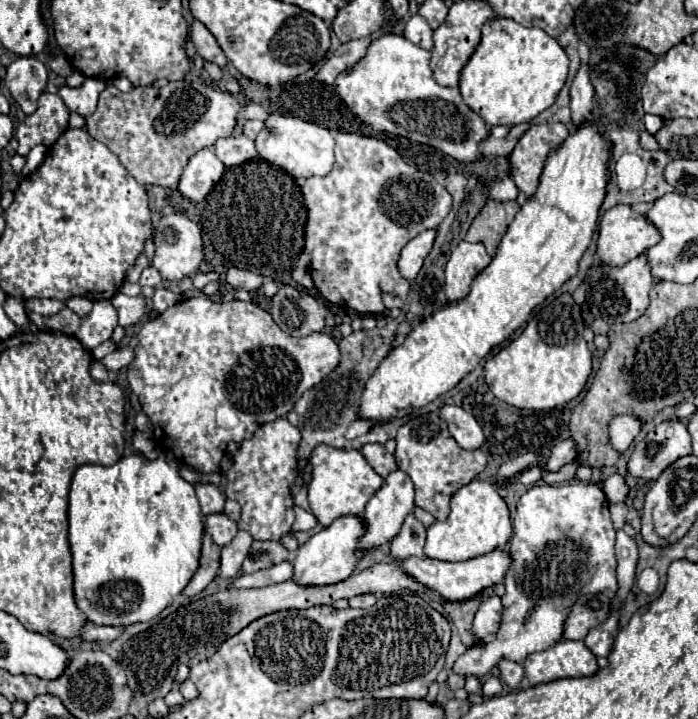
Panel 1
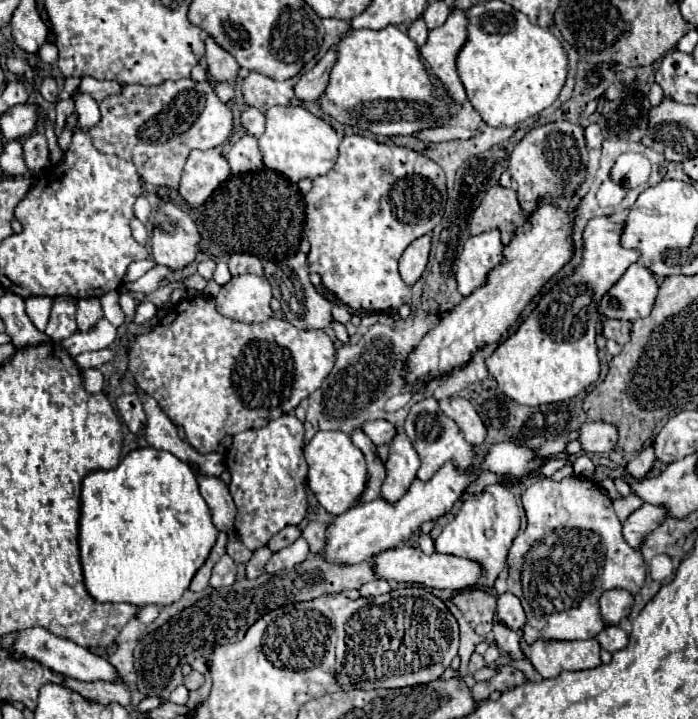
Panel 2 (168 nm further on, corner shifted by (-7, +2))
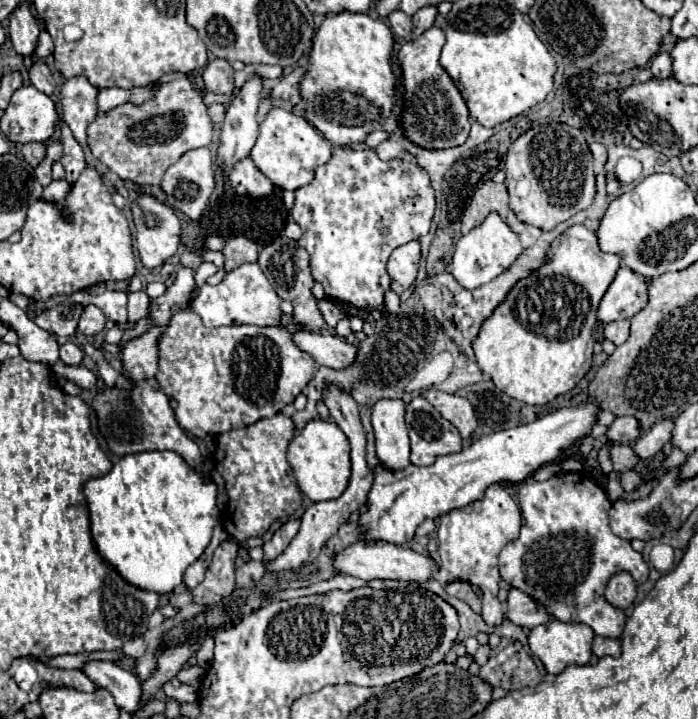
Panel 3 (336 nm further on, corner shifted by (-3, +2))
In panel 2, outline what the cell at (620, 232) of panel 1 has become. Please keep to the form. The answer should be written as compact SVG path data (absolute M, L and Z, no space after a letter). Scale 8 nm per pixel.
M608 217L590 219L582 233L584 245L580 265L572 275L560 279L548 293L544 293L520 327L486 359L490 375L506 397L522 405L566 401L598 379L600 361L594 339L600 313L596 301L600 301L640 257L634 249L620 247L620 225L622 223L608 221Z

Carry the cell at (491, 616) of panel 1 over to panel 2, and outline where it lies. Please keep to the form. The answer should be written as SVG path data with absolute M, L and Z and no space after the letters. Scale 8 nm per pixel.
M504 593L498 597L498 609L496 617L506 623L510 629L522 629L526 623L526 613L520 603L520 599L512 593Z

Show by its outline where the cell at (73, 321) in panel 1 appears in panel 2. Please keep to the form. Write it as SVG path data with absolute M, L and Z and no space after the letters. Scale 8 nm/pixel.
M90 297L90 299L80 299L78 301L78 311L76 311L76 321L80 331L90 331L100 319L104 317L100 299Z

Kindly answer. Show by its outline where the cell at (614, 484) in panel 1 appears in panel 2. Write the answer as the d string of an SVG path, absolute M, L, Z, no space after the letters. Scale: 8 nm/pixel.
M646 445L646 447L626 465L626 469L628 469L628 473L630 473L634 479L642 479L642 477L652 469L654 459L656 459L656 455L654 455L654 445Z

